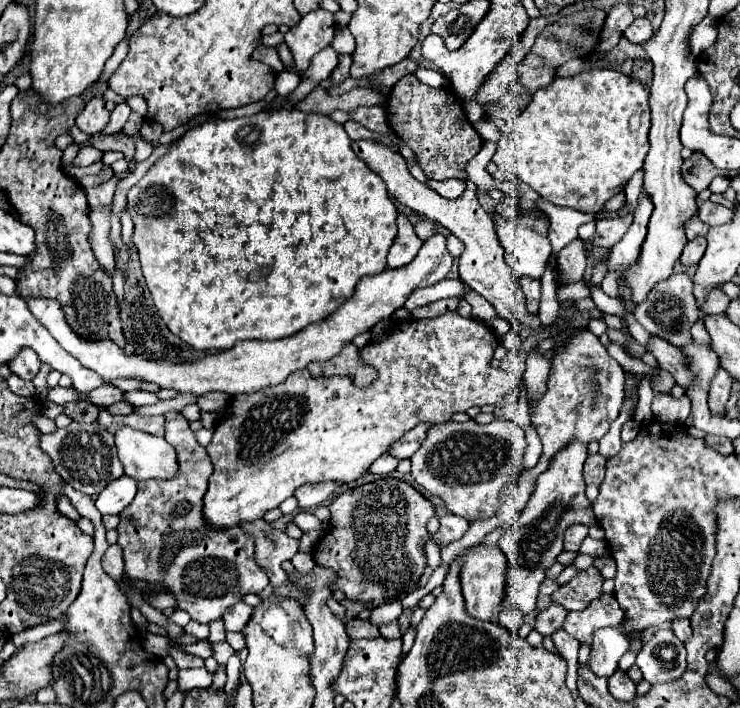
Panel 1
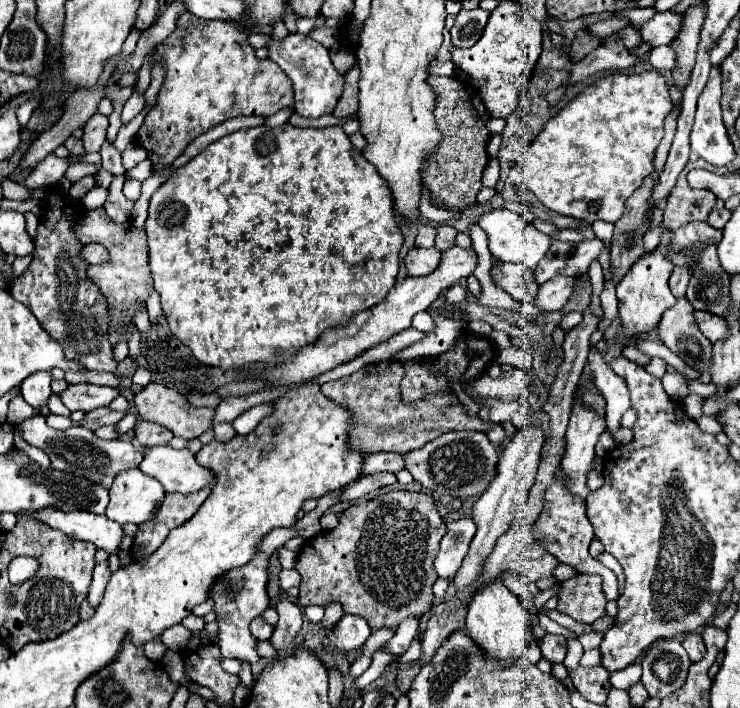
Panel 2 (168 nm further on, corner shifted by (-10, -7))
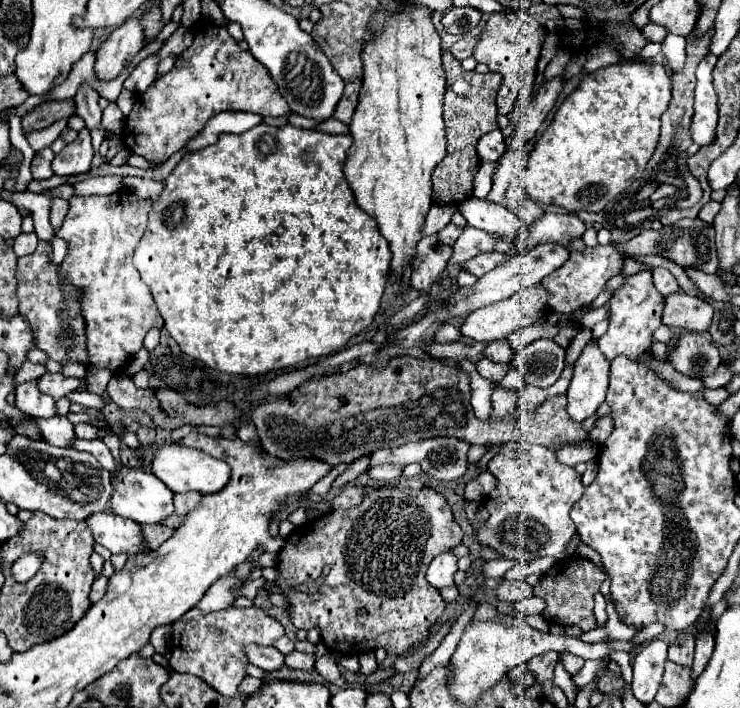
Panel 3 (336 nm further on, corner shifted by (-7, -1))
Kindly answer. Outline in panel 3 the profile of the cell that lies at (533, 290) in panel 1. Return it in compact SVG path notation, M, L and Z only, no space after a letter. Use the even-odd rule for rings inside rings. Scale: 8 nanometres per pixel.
M484 252L484 254L480 254L480 256L472 258L472 260L468 260L468 262L462 266L462 270L474 274L476 278L482 278L488 270L492 270L492 268L504 264L506 260L508 260L508 254L500 254L500 252Z

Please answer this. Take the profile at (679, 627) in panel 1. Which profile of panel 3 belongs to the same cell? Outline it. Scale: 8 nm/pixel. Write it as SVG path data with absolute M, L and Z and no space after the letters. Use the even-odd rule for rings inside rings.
M682 632L668 650L668 660L682 664L682 666L692 666L694 660L694 648L696 648L696 636L692 632Z

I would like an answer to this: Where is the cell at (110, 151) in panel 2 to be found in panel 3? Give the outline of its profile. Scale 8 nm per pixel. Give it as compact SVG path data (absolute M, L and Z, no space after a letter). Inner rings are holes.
M82 84L78 88L78 94L74 96L74 100L76 100L76 114L80 118L84 118L88 130L96 130L102 124L102 110L98 106L98 98L100 98L98 92L94 92L86 84Z

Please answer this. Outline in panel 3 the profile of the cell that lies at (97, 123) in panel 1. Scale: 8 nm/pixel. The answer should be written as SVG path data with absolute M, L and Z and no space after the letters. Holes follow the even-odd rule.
M82 128L78 132L78 138L64 146L60 154L56 154L52 162L54 174L82 174L90 170L94 150L92 150L92 138L90 130Z

